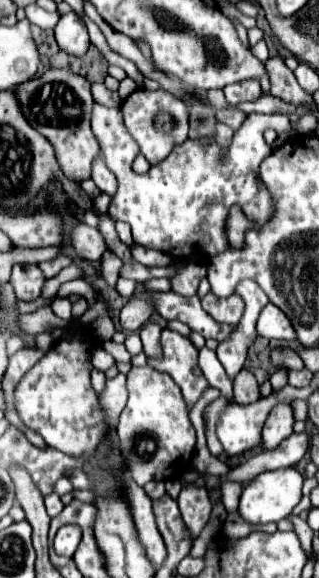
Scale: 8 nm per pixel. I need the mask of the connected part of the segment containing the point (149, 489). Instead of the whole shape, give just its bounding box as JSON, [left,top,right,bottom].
[144,481,166,500]

